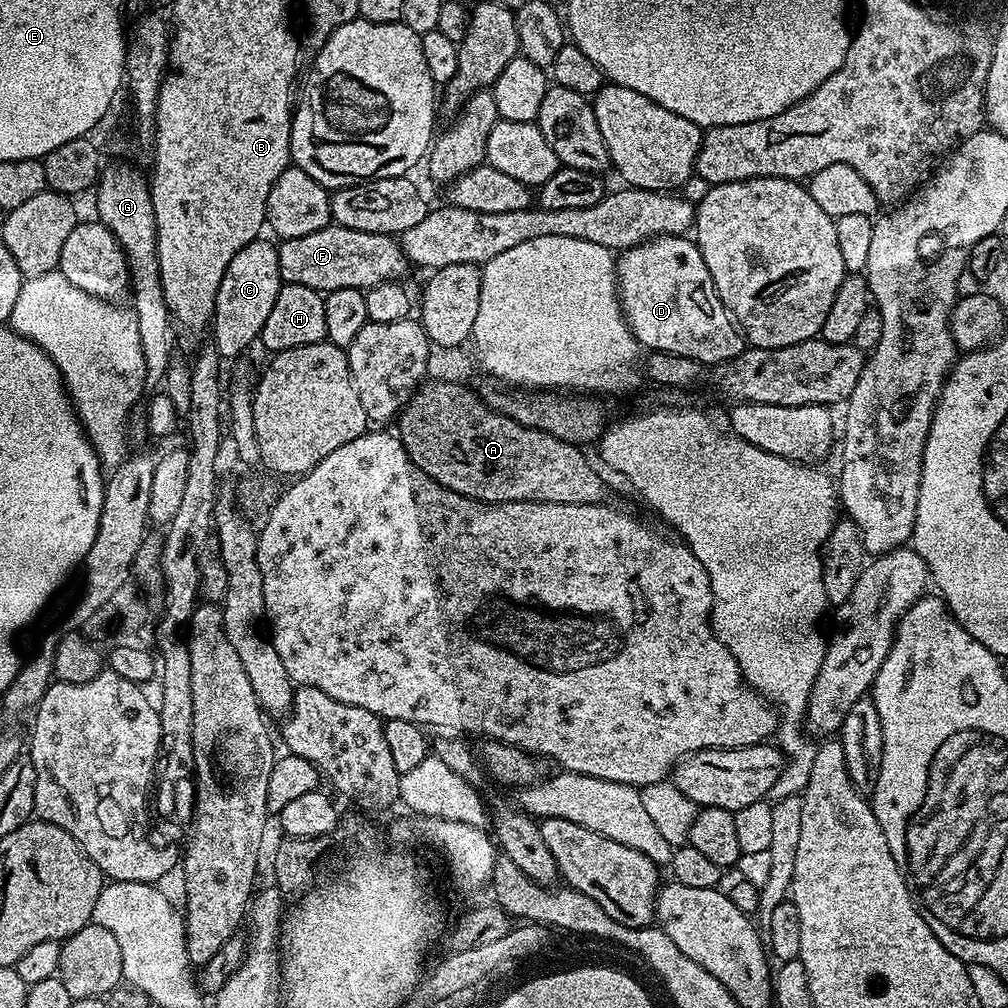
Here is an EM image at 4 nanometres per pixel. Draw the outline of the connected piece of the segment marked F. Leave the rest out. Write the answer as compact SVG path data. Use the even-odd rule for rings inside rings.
M333 222L322 230L314 230L314 234L280 240L278 266L284 284L310 286L316 292L327 294L343 288L367 290L387 280L399 281L410 263L395 235L350 230Z

